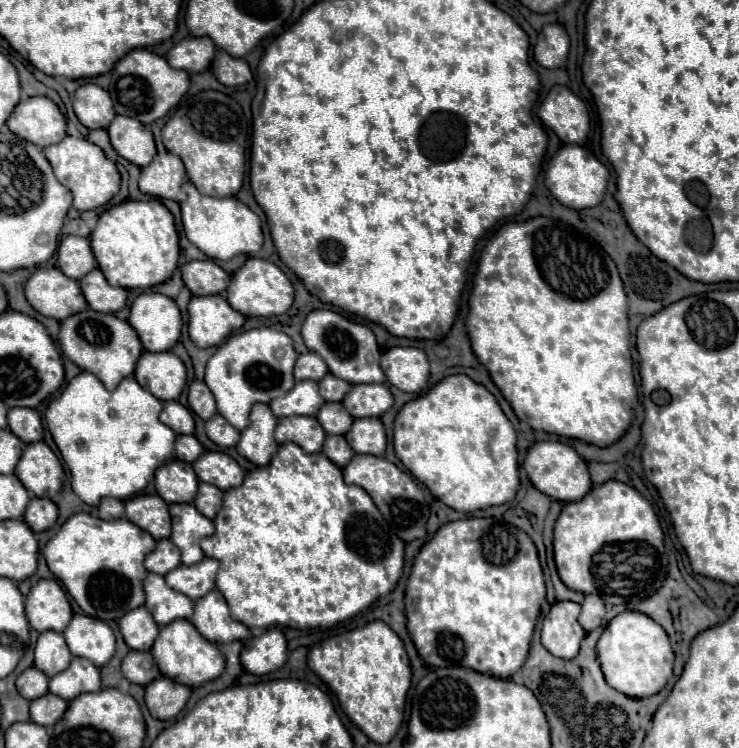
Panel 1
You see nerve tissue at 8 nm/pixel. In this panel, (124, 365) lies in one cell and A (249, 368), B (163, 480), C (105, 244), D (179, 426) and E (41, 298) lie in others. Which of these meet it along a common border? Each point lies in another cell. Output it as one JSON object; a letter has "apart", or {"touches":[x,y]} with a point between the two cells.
{"A":"apart","B":"apart","C":"apart","D":"apart","E":{"touches":[74,313]}}

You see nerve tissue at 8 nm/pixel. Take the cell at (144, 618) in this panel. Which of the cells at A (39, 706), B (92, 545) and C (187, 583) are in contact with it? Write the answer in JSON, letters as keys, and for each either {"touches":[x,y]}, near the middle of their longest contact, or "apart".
{"A":"apart","B":{"touches":[130,611]},"C":"apart"}

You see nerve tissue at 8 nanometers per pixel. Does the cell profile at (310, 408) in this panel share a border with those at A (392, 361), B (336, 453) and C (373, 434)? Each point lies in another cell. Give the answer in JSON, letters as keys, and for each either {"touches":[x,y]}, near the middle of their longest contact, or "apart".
{"A":"apart","B":"apart","C":"apart"}

